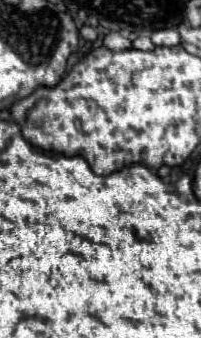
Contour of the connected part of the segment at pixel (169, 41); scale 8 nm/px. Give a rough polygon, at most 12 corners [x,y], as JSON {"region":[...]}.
{"region":[[174,28],[152,33],[154,45],[174,47],[180,43],[180,35]]}

